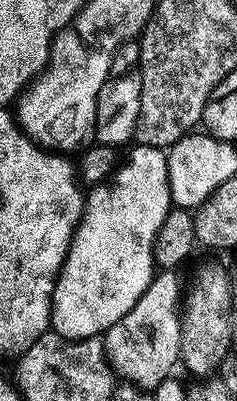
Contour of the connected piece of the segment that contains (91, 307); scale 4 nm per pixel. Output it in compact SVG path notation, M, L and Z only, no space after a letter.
M141 145L133 149L135 151L131 153L130 160L127 163L125 160L109 181L91 186L85 196L82 220L74 230L66 260L62 262L62 270L54 283L54 295L50 299L50 327L65 339L101 336L109 327L116 325L116 321L120 321L132 305L136 305L155 277L154 238L172 206L170 182L166 176L167 152L160 147Z

